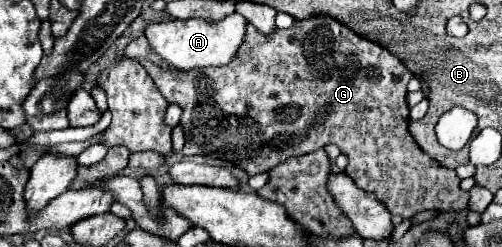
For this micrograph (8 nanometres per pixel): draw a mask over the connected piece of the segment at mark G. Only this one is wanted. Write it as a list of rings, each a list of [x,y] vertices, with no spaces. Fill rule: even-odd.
[[[312,16],[312,18],[306,18],[306,20],[294,20],[294,24],[286,30],[274,30],[270,34],[262,34],[260,30],[256,30],[252,24],[248,24],[248,30],[246,30],[246,42],[244,46],[240,46],[238,54],[234,56],[234,60],[226,66],[218,66],[218,68],[206,68],[206,70],[176,70],[174,66],[170,66],[166,60],[158,58],[158,54],[150,52],[150,46],[148,46],[148,40],[144,36],[132,40],[128,44],[128,48],[124,50],[124,56],[126,58],[136,58],[142,62],[142,66],[148,70],[148,74],[152,76],[154,84],[158,86],[158,90],[172,102],[172,104],[180,104],[184,114],[182,114],[182,126],[184,126],[184,132],[186,132],[186,144],[184,144],[184,154],[186,156],[192,156],[192,154],[200,154],[200,156],[214,156],[214,158],[220,158],[222,162],[228,162],[228,164],[236,164],[240,168],[244,168],[250,176],[254,174],[260,174],[260,172],[266,172],[266,170],[272,170],[274,166],[278,166],[280,162],[286,162],[288,158],[294,158],[294,156],[304,156],[304,154],[310,154],[314,150],[320,150],[324,148],[326,144],[336,144],[342,154],[348,156],[348,166],[346,166],[346,174],[356,182],[356,186],[360,186],[362,190],[366,192],[372,192],[388,210],[392,216],[402,216],[402,218],[412,218],[414,214],[418,212],[424,212],[424,210],[442,210],[442,212],[450,212],[450,210],[462,210],[468,206],[468,192],[460,190],[460,178],[456,176],[454,170],[450,168],[444,168],[440,166],[438,162],[434,162],[426,152],[420,150],[420,146],[414,142],[412,134],[408,132],[408,104],[406,104],[406,86],[408,82],[412,80],[412,72],[394,56],[390,54],[384,46],[376,44],[376,42],[370,42],[366,38],[360,38],[356,32],[352,32],[348,26],[336,22],[336,18],[330,18],[330,16]]]

